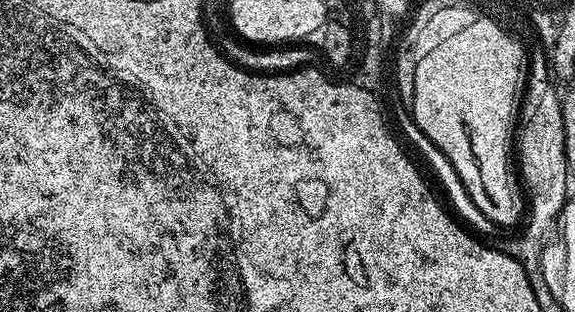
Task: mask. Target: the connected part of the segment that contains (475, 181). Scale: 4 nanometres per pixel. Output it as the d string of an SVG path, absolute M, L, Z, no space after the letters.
M481 22L481 26L473 26L473 30L465 30L465 34L457 34L457 38L453 38L453 42L445 42L445 46L441 46L441 50L437 50L437 54L429 54L429 58L425 58L425 62L415 62L416 66L414 68L414 104L411 109L411 117L417 121L421 131L447 156L447 160L455 168L463 188L467 188L467 192L473 203L479 208L479 212L483 212L483 216L490 218L494 227L497 228L509 228L509 188L516 187L507 186L509 181L515 177L514 167L513 170L509 167L509 154L511 158L511 143L515 138L515 115L519 110L517 85L520 82L522 85L523 82L523 72L521 76L521 46L516 41L521 43L504 26L485 26L485 22Z

